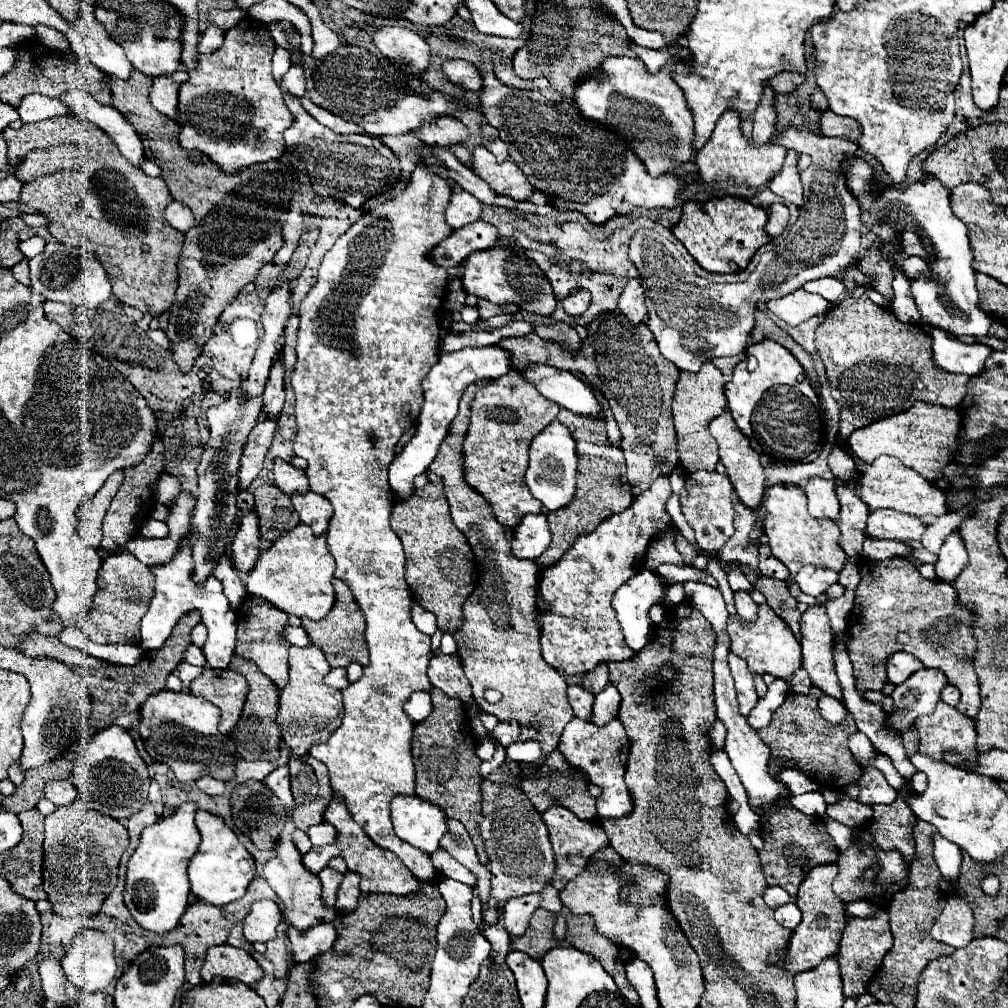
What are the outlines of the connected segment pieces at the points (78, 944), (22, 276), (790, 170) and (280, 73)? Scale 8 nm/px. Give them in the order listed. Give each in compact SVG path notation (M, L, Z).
M86 929L78 937L74 937L72 945L66 949L66 955L62 957L62 969L70 983L74 983L84 993L102 991L108 987L108 983L116 975L116 959L114 959L114 943L112 937L104 931Z
M22 259L18 265L12 267L12 273L16 279L20 279L20 283L30 285L30 277L28 277L28 259Z
M788 151L784 169L780 175L772 179L772 191L780 195L784 201L790 201L798 207L802 207L802 181L800 181L800 171L798 171L798 153Z
M276 46L272 58L272 74L278 85L280 85L281 79L288 71L290 65L289 52L282 47Z

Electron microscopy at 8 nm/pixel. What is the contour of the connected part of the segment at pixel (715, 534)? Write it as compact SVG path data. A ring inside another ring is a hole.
M696 471L686 477L686 485L680 491L682 513L684 513L684 519L688 521L688 525L694 529L698 545L708 553L720 551L724 547L724 543L728 541L728 537L732 537L732 533L734 533L734 523L732 523L734 501L732 499L734 499L734 487L724 473Z

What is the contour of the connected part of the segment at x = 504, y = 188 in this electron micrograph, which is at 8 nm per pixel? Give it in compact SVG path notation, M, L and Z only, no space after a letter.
M482 145L474 149L474 173L482 177L498 195L514 197L516 201L528 201L534 195L534 187L524 179L524 173L512 159L506 159L502 163L496 161L496 157Z

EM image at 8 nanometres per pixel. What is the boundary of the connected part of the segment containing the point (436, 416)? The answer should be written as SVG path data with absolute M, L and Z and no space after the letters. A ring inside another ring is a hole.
M464 347L460 351L450 351L448 355L440 355L438 363L432 367L428 377L422 381L424 385L424 405L418 415L418 425L414 437L404 445L404 449L394 457L390 465L390 487L396 493L398 499L406 499L414 491L414 477L428 471L430 463L434 461L440 443L448 435L448 427L452 419L458 413L458 401L464 393L464 389L470 383L476 383L480 379L498 379L500 375L506 375L512 369L510 355L498 347Z

